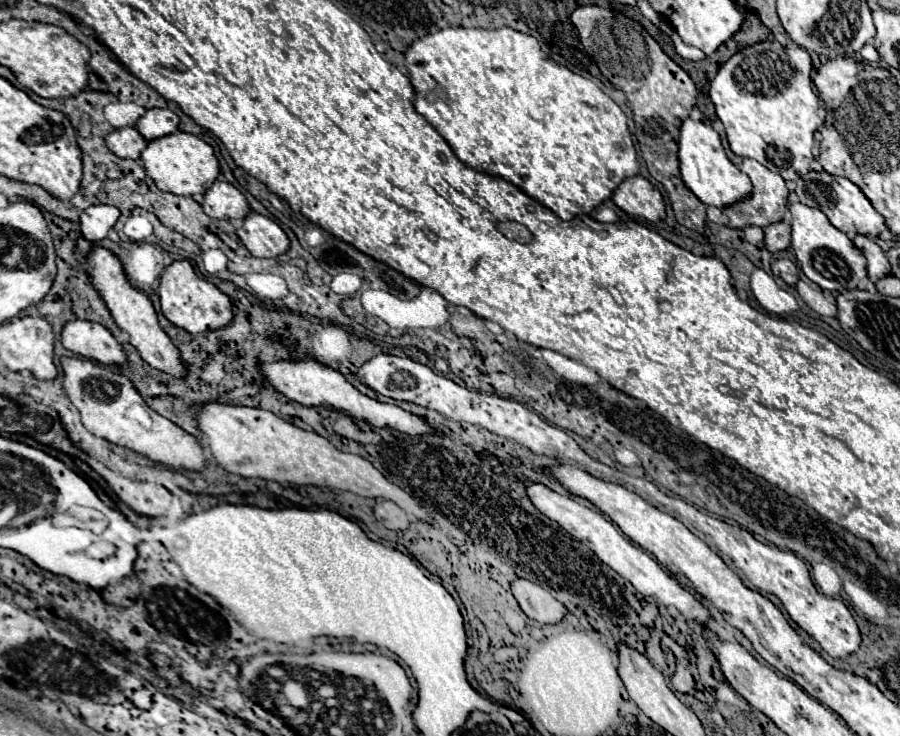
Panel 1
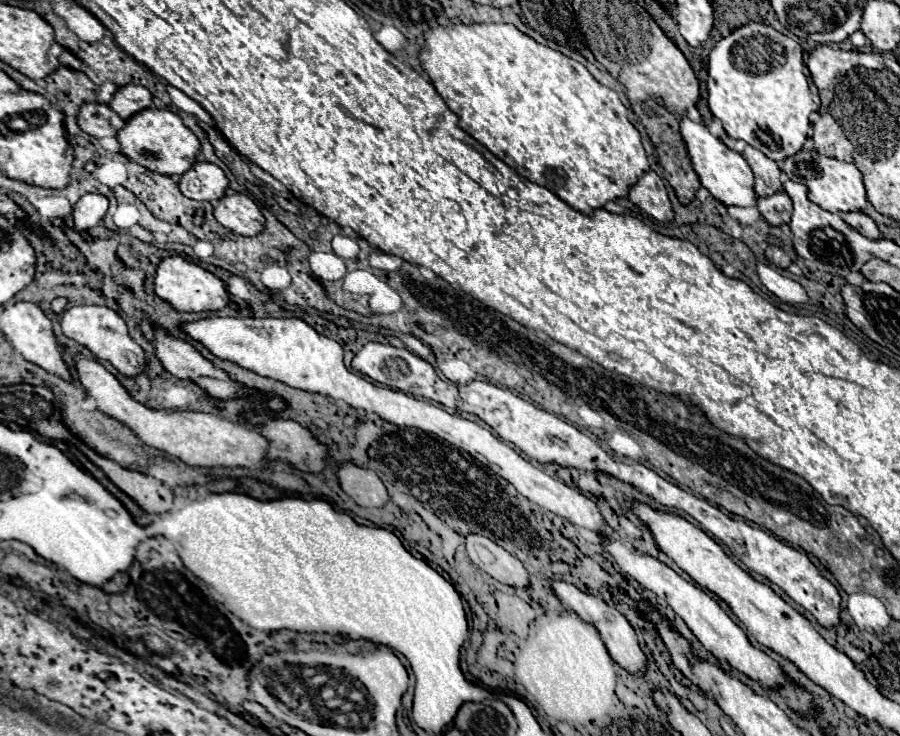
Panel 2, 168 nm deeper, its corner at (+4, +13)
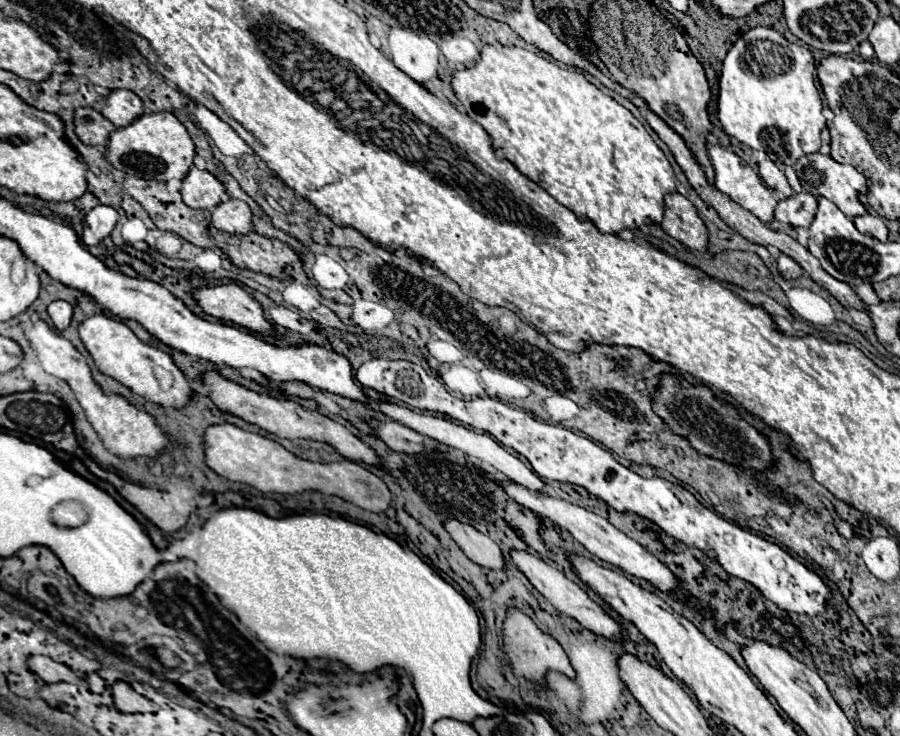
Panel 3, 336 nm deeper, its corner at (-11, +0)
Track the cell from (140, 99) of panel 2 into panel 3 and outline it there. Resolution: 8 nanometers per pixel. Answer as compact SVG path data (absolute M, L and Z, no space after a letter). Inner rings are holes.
M119 89L119 91L111 91L109 97L105 97L105 107L101 109L101 113L115 123L117 127L127 127L131 125L137 117L145 115L143 109L143 101L127 89Z

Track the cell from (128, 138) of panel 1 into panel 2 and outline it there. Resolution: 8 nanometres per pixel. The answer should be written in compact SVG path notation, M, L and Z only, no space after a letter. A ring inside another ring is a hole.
M86 102L78 110L78 126L82 132L94 138L104 138L114 136L124 126L124 120L114 114L106 104Z

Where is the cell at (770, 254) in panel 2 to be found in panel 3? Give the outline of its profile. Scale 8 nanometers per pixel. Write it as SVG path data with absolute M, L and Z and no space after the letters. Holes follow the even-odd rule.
M781 253L781 257L777 259L777 269L779 269L779 273L781 273L785 279L797 279L797 277L803 275L803 269L801 269L791 257L787 257L787 255L783 255L783 253Z

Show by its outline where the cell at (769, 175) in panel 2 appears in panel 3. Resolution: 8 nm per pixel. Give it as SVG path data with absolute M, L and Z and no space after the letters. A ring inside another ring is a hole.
M765 159L765 161L759 163L759 175L761 175L761 179L765 181L765 185L767 185L771 191L775 191L781 199L787 199L787 197L793 195L793 189L791 189L791 185L787 183L785 173L783 173L771 159Z

